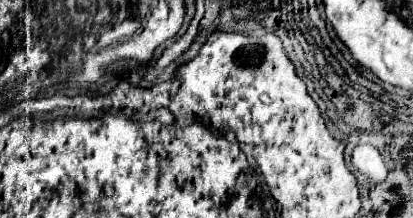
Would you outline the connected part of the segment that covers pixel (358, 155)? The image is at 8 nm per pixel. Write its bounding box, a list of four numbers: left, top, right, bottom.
[352,145,388,183]

